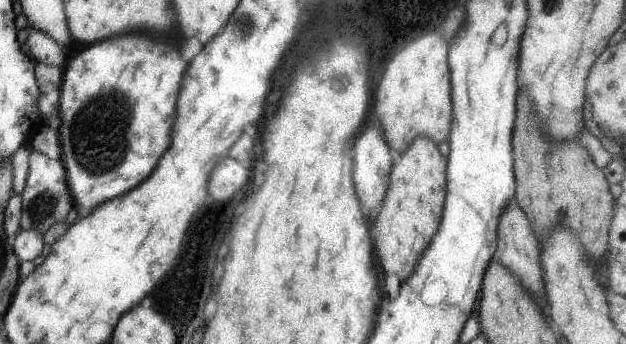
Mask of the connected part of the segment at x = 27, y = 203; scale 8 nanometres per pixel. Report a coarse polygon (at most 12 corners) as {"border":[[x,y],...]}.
{"border":[[31,150],[23,230],[43,234],[73,206],[65,168]]}

